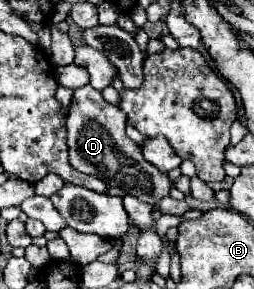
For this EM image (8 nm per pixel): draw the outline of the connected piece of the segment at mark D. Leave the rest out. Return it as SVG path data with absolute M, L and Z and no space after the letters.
M84 85L74 91L70 111L66 115L66 129L70 165L74 165L74 169L80 173L94 175L106 181L110 187L122 187L128 195L134 195L138 201L144 201L152 207L168 195L168 175L158 173L158 169L144 159L140 145L126 135L126 115L116 105L108 103L92 85Z

